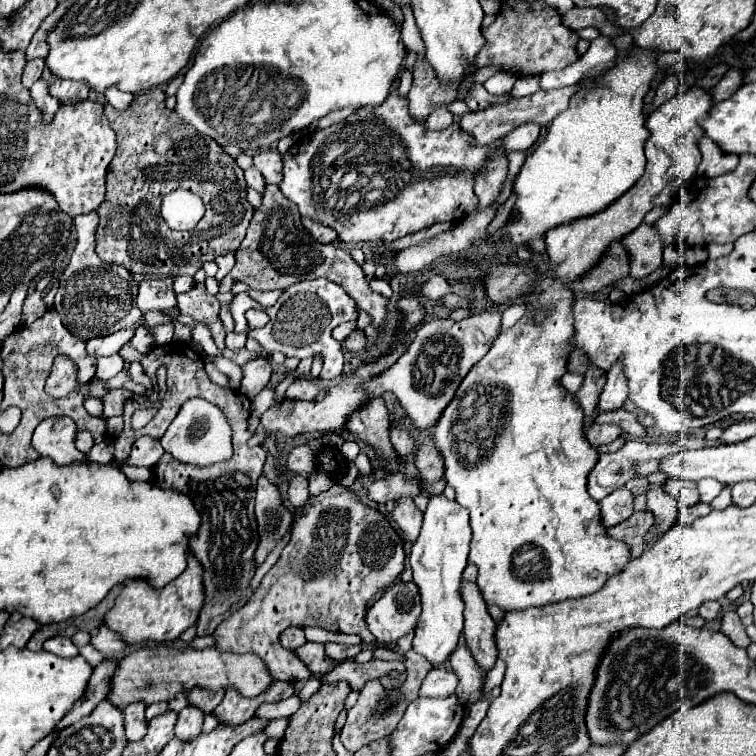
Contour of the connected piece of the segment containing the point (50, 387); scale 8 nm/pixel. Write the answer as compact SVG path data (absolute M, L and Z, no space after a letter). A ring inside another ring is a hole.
M63 355L55 358L47 384L45 384L45 392L55 396L55 398L63 398L67 396L71 390L75 390L77 386L77 369L73 362Z

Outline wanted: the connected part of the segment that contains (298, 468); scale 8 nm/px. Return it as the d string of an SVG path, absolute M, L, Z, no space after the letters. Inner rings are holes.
M307 444L296 446L287 457L286 470L307 478L315 467L315 460L315 455Z

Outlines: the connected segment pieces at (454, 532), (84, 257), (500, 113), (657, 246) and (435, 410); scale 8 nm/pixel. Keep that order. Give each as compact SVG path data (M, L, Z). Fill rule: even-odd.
M443 494L431 496L425 510L425 520L417 542L411 548L411 568L413 582L421 594L421 616L415 628L413 648L423 654L433 666L445 662L449 654L457 648L457 640L463 632L463 610L465 602L461 598L461 574L467 566L471 530L469 512L455 500L447 500Z
M96 211L75 218L77 244L71 254L69 266L61 274L61 286L55 296L55 310L63 318L65 328L81 340L107 336L121 328L139 328L141 310L135 304L137 282L131 272L117 264L105 264L95 254L96 229L99 217Z
M579 84L559 88L559 90L549 90L549 92L539 90L531 96L525 96L525 98L513 98L509 104L497 104L497 106L487 106L487 108L477 110L477 112L467 112L467 114L461 116L461 128L473 136L475 146L489 146L489 144L503 138L505 134L509 134L513 128L517 128L521 124L535 122L539 126L549 126L551 120L569 106L571 96L577 94L579 90L581 90Z
M641 224L623 238L623 244L631 254L631 278L647 278L663 264L663 242L655 226Z
M471 314L465 320L433 320L423 324L407 352L391 366L387 372L379 374L377 378L369 380L367 390L373 398L381 396L383 392L393 392L409 414L413 426L417 430L427 430L435 426L443 408L453 400L457 386L467 376L467 372L487 354L495 336L501 330L499 314ZM445 362L453 362L453 372Z

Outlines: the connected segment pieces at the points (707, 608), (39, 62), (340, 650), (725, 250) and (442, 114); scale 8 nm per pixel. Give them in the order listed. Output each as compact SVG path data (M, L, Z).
M705 602L701 608L699 608L699 616L705 620L705 622L711 622L719 616L719 610L721 610L721 604L719 602Z
M43 58L29 60L29 62L27 62L27 66L25 66L25 70L23 70L23 86L25 86L25 88L31 88L31 86L33 86L33 82L41 78L43 68L45 68Z
M325 644L325 652L335 662L345 662L355 658L361 652L361 646L347 646L347 644Z
M709 244L709 260L717 260L721 256L727 256L733 250L733 244Z
M445 108L433 111L426 120L428 130L442 130L453 123L453 115Z

